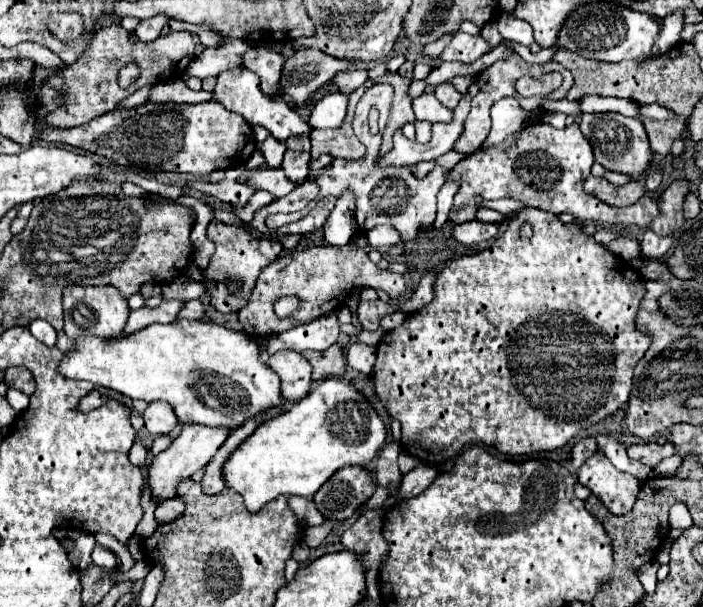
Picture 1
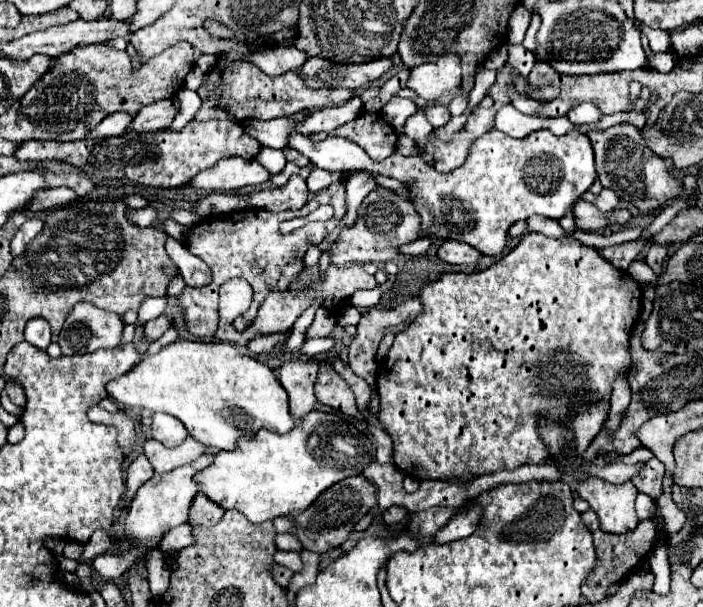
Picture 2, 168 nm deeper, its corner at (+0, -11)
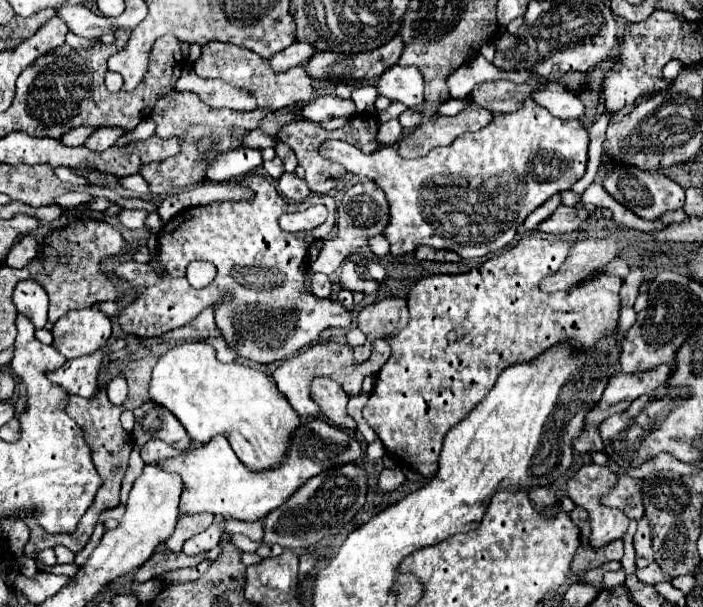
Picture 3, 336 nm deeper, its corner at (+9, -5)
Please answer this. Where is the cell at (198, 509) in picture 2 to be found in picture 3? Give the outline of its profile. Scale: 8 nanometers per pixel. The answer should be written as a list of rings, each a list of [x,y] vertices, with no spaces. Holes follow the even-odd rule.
[[[197,513],[197,515],[183,515],[177,521],[177,527],[173,531],[173,535],[169,537],[169,541],[165,541],[167,549],[173,553],[181,553],[181,547],[187,539],[191,539],[193,535],[205,531],[211,523],[215,521],[215,517],[211,513]]]

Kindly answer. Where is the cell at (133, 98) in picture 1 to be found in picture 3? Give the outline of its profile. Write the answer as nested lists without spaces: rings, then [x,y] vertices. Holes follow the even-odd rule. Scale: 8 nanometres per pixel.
[[[81,127],[81,129],[71,129],[69,133],[65,133],[59,141],[63,143],[63,145],[69,145],[69,147],[77,147],[77,145],[83,145],[83,139],[85,137],[89,137],[89,133],[91,133],[93,129],[91,127]]]

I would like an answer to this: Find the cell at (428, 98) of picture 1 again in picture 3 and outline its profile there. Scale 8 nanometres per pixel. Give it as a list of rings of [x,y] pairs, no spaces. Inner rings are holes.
[[[397,119],[385,121],[385,123],[379,125],[379,131],[377,131],[377,143],[379,143],[379,147],[393,145],[393,143],[397,143],[397,141],[401,139],[401,135],[403,135],[403,129],[401,129],[401,125],[399,125]]]

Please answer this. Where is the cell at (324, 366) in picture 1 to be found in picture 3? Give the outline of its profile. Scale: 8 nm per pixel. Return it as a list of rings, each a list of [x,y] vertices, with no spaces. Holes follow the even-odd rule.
[[[317,377],[311,385],[311,399],[321,407],[329,421],[343,429],[355,429],[355,421],[347,415],[349,397],[343,393],[341,385],[329,381],[327,377]]]

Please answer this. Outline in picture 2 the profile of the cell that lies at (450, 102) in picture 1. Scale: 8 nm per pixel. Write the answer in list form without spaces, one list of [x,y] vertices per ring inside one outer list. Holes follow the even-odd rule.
[[[436,103],[436,105],[430,105],[424,110],[426,119],[432,125],[432,127],[437,128],[446,124],[446,121],[450,119],[450,111],[446,105],[442,103]]]

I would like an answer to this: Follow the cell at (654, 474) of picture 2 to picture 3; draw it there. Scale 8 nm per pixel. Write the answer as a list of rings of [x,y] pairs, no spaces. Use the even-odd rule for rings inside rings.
[[[619,475],[617,485],[611,493],[607,493],[601,503],[607,507],[615,507],[623,511],[629,519],[639,521],[643,517],[643,501],[641,501],[641,479],[635,479],[631,475]]]

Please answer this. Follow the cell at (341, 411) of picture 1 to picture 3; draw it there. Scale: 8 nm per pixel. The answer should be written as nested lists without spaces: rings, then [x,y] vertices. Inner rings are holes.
[[[305,421],[291,437],[291,449],[287,461],[281,467],[253,473],[249,471],[233,453],[231,445],[223,435],[213,437],[195,449],[181,455],[159,461],[157,465],[169,473],[179,473],[183,479],[181,513],[213,513],[219,519],[239,519],[239,521],[259,521],[269,511],[277,509],[285,499],[289,499],[309,477],[315,477],[323,469],[343,463],[359,463],[363,451],[355,439],[349,439],[343,431],[335,435],[323,433],[323,421]]]

